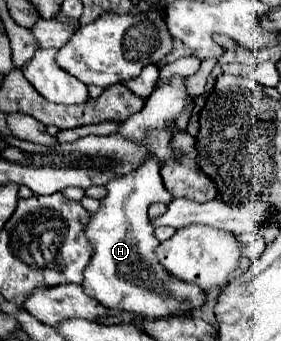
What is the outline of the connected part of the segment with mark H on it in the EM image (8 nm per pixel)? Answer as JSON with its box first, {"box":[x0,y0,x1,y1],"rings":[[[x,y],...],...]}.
{"box":[81,158,207,320],"rings":[[[149,158],[139,170],[111,180],[105,188],[107,196],[101,200],[101,210],[91,216],[85,228],[85,234],[95,248],[81,284],[85,294],[95,298],[105,308],[133,312],[147,320],[171,318],[177,314],[187,316],[191,310],[203,308],[207,292],[199,290],[199,286],[191,286],[189,282],[179,282],[179,278],[171,278],[171,274],[167,274],[155,258],[159,242],[153,236],[147,208],[153,202],[171,202],[171,194],[161,182],[159,162]]]}

